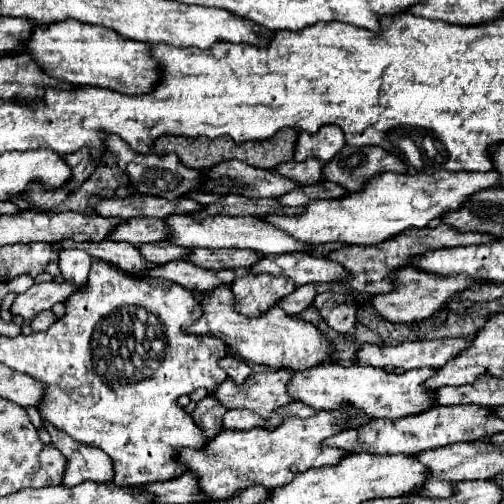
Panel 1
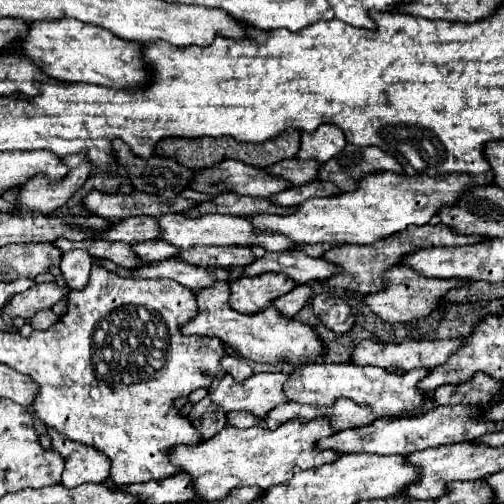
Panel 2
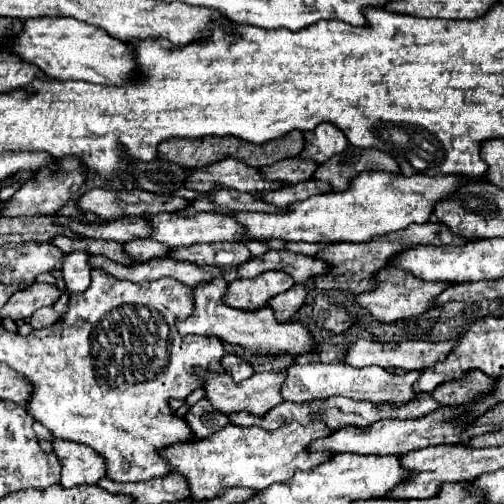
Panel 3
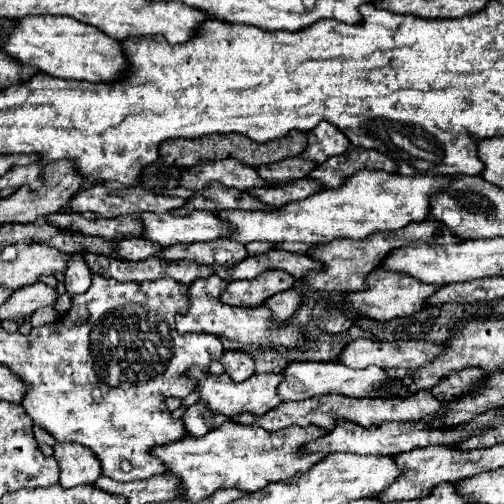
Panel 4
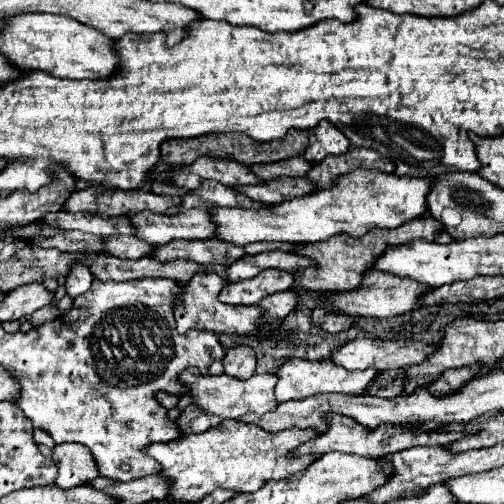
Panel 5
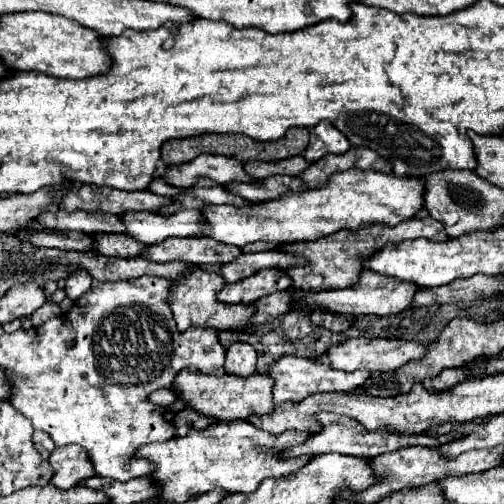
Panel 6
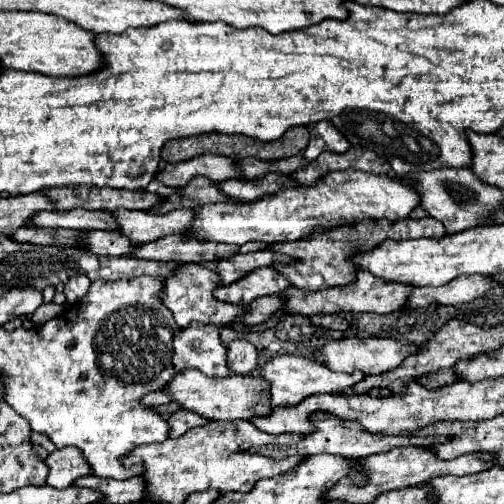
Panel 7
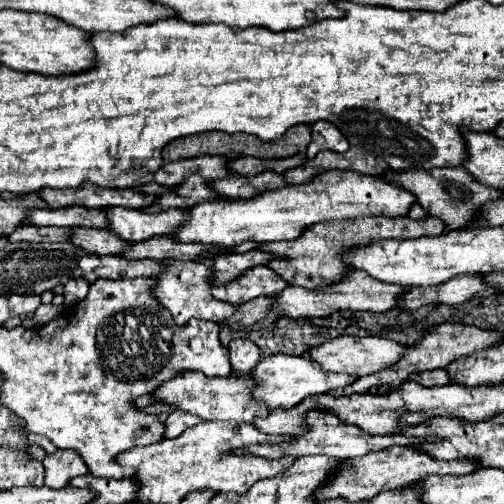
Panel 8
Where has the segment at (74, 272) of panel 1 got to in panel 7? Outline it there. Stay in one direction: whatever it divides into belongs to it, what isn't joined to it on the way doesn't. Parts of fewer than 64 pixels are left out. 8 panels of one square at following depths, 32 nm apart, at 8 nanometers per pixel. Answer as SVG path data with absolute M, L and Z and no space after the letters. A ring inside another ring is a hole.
M76 274L72 276L66 286L64 286L64 294L66 294L66 300L70 304L76 304L76 300L80 300L90 288L90 278L86 274Z

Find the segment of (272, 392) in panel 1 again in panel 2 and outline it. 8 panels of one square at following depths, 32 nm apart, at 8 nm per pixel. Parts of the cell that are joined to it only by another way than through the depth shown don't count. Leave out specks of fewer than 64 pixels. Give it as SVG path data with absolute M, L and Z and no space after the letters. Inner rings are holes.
M284 372L252 374L240 384L234 382L232 376L224 376L220 380L214 380L210 388L210 398L226 412L248 410L258 418L266 418L270 410L288 402L284 394L286 380L288 374Z

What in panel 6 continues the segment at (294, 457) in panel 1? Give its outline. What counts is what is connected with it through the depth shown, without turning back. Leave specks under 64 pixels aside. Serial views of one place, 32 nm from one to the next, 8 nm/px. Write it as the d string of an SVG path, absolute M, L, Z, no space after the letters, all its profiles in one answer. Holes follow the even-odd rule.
M226 420L208 426L200 432L188 432L184 438L172 438L168 442L154 442L142 446L138 452L156 464L152 478L164 488L162 500L186 502L194 496L206 494L214 488L228 492L254 492L264 478L288 476L300 470L312 460L312 456L280 458L286 448L292 448L308 440L312 432L286 430L282 434L270 434L244 420Z

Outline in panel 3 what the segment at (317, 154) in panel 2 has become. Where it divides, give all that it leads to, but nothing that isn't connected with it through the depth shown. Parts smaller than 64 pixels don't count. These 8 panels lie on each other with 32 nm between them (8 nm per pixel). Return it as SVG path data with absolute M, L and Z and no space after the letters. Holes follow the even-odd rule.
M324 122L316 128L316 132L304 132L304 150L300 152L300 158L324 164L328 158L344 152L346 146L348 140L340 128Z

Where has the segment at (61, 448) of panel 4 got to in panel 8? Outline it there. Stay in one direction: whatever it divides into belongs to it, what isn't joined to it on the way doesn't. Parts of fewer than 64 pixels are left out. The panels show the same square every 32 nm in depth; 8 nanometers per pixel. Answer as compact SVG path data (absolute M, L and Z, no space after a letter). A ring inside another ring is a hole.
M56 450L44 458L46 468L46 486L50 488L64 488L76 476L88 472L88 466L78 456L76 450Z

